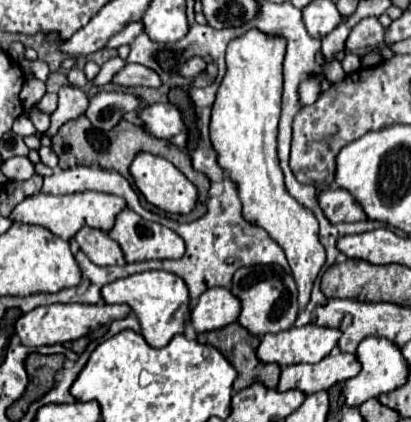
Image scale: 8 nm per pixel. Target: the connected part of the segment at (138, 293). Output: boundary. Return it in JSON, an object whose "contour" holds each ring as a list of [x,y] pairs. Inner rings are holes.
{"contour":[[[142,271],[124,279],[116,279],[102,287],[100,291],[104,303],[124,303],[132,309],[140,323],[140,333],[150,347],[164,347],[170,339],[184,331],[184,321],[188,313],[186,283],[168,271]]]}

